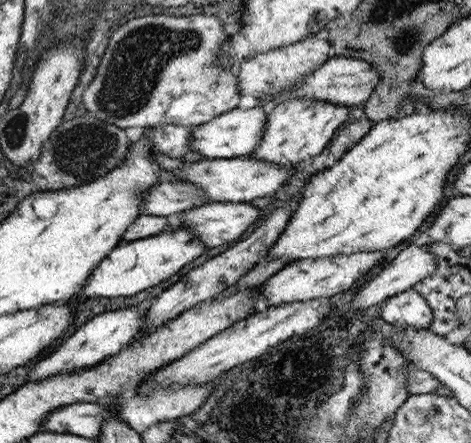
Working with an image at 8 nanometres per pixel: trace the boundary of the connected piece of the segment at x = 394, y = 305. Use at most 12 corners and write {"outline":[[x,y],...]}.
{"outline":[[414,289],[380,305],[388,324],[429,328],[433,311]]}

